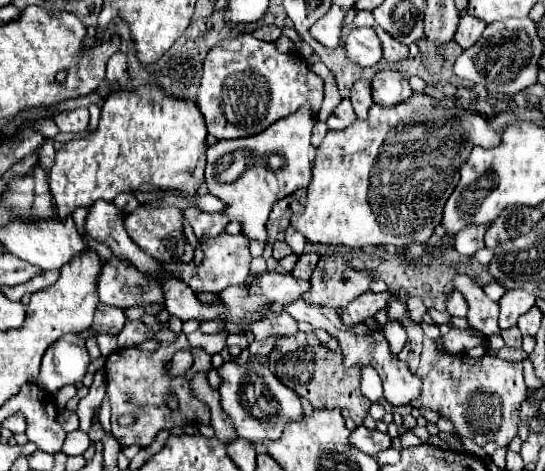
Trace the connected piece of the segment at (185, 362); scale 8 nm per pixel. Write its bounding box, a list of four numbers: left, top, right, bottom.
[170,350,192,376]

